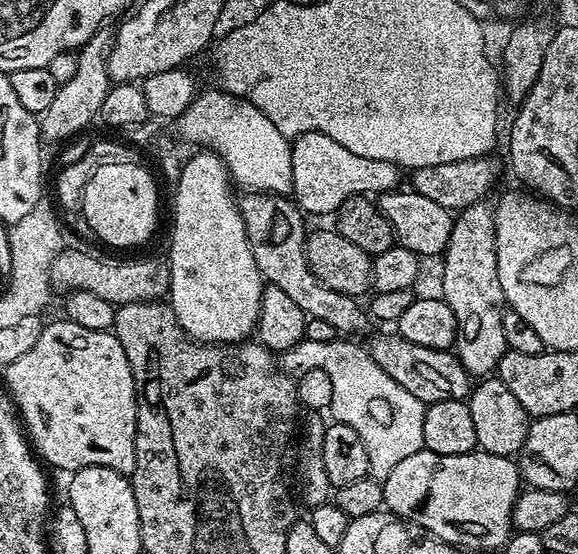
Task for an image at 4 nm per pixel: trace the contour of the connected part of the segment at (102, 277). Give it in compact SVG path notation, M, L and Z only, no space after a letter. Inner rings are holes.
M66 248L54 260L54 264L48 273L48 281L51 282L53 291L71 292L81 290L82 292L94 292L101 300L106 300L111 306L125 306L135 302L155 302L163 299L170 288L170 267L163 257L160 258L108 258L103 262L84 250L72 250Z

